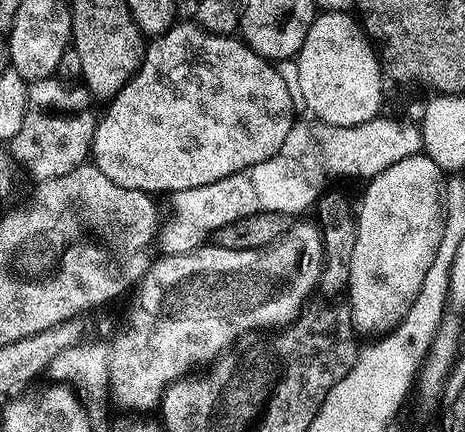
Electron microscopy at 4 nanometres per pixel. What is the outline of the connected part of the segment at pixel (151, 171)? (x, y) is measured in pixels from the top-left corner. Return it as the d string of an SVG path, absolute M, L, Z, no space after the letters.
M178 21L167 33L148 40L141 56L141 68L120 93L108 100L105 116L97 120L91 152L92 166L98 167L115 185L146 193L182 191L211 185L239 169L267 161L291 133L294 92L274 64L256 55L240 38L212 35L196 22Z

